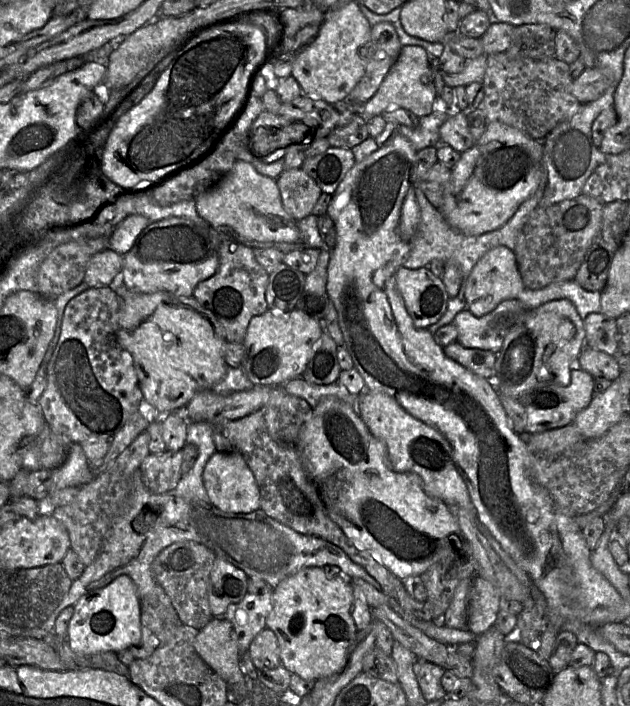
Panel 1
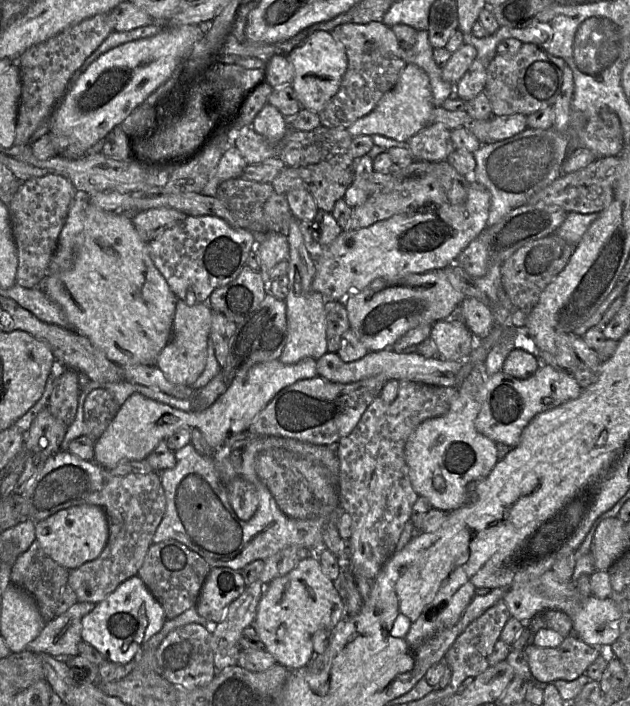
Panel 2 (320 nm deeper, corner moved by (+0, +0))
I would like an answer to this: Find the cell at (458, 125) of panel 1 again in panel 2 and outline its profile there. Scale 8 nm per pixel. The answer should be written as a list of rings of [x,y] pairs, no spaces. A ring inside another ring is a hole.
[[[431,123],[412,136],[405,145],[415,161],[443,161],[455,150],[451,130],[442,123]]]

